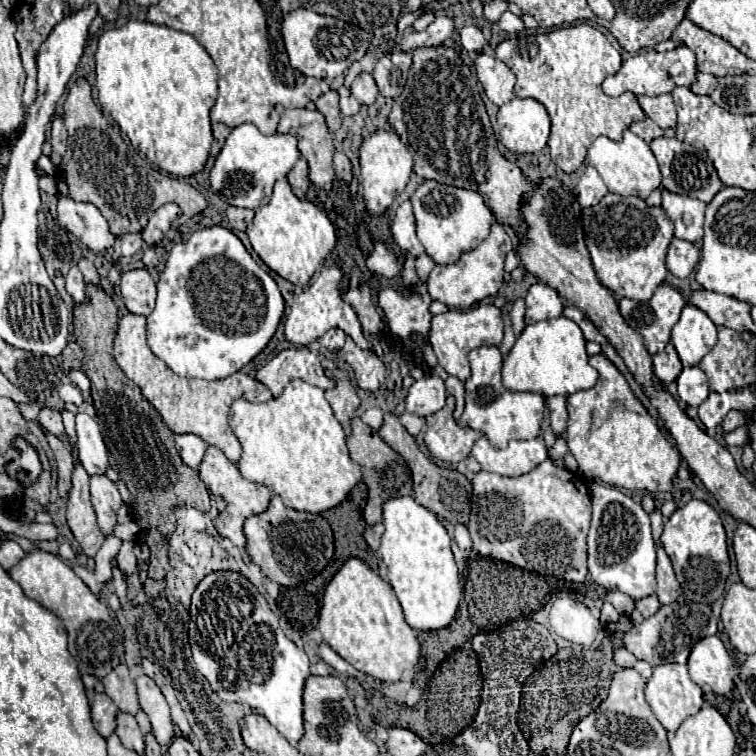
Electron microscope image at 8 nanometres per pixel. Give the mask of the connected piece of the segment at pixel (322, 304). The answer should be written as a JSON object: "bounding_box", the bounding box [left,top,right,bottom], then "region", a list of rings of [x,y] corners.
{"bounding_box":[285,267,373,351],"region":[[[323,267],[319,271],[319,275],[313,279],[313,283],[303,289],[301,293],[295,295],[295,301],[291,305],[291,311],[285,319],[285,339],[293,345],[307,345],[319,337],[325,335],[327,329],[331,327],[339,327],[343,329],[359,347],[365,347],[367,351],[373,349],[373,345],[365,339],[363,331],[361,331],[361,323],[357,319],[357,313],[353,311],[351,305],[347,305],[343,299],[341,299],[341,293],[339,293],[339,281],[341,281],[343,273],[339,267]]]}

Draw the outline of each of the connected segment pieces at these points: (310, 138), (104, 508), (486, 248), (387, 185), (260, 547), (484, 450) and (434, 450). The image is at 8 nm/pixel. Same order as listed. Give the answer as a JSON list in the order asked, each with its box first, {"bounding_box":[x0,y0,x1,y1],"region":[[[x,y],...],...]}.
[{"bounding_box":[277,105,335,191],"region":[[[277,105],[277,111],[281,115],[281,121],[279,121],[279,127],[277,127],[277,133],[289,133],[293,137],[299,139],[299,151],[301,155],[307,159],[309,163],[309,179],[313,185],[329,191],[331,189],[331,183],[335,179],[335,171],[333,171],[333,153],[335,153],[335,147],[333,147],[333,137],[325,125],[325,117],[319,113],[319,111],[309,111],[309,109],[285,109],[281,105]]]},{"bounding_box":[91,475,123,537],"region":[[[105,475],[91,477],[91,503],[95,507],[97,525],[105,537],[113,535],[117,525],[117,509],[123,503],[117,487]]]},{"bounding_box":[427,223,511,309],"region":[[[501,223],[491,225],[489,237],[479,243],[471,251],[463,251],[461,259],[451,265],[435,265],[433,271],[427,277],[427,289],[429,295],[441,303],[445,303],[449,309],[469,309],[473,303],[479,303],[487,297],[495,297],[497,291],[503,287],[503,265],[505,255],[511,251],[511,237],[507,235],[505,227]]]},{"bounding_box":[359,131,413,215],"region":[[[375,131],[369,139],[363,141],[359,149],[359,163],[365,207],[371,215],[383,215],[409,183],[409,175],[413,171],[413,157],[395,131]]]},{"bounding_box":[245,495,333,585],"region":[[[277,495],[271,497],[267,511],[245,521],[245,537],[253,563],[261,567],[267,579],[279,585],[297,585],[313,579],[333,557],[333,533],[329,523],[321,515],[285,507]]]},{"bounding_box":[471,437,547,477],"region":[[[481,437],[473,445],[471,455],[477,459],[483,471],[503,477],[519,477],[543,463],[547,459],[547,449],[541,437],[529,441],[509,441],[507,449],[495,449],[489,439]]]},{"bounding_box":[425,395,482,465],"region":[[[449,395],[445,407],[427,417],[425,433],[425,445],[431,455],[453,465],[465,459],[471,451],[471,445],[482,436],[473,429],[459,427],[453,418],[454,409],[455,398]]]}]

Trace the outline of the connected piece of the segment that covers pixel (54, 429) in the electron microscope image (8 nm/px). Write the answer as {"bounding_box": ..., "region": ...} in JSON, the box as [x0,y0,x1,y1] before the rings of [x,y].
{"bounding_box":[39,409,65,437],"region":[[[41,409],[39,411],[39,427],[43,431],[47,431],[49,435],[55,435],[55,437],[63,437],[65,429],[63,429],[63,421],[61,421],[61,413],[59,411],[51,411],[51,409]]]}

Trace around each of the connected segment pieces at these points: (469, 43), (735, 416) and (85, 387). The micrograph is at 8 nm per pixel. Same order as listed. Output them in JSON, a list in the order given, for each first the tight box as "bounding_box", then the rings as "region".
[{"bounding_box":[461,25,487,53],"region":[[[467,25],[467,27],[461,29],[461,45],[463,45],[469,53],[479,53],[485,43],[487,43],[487,41],[485,41],[485,37],[483,37],[483,33],[481,33],[479,27]]]},{"bounding_box":[723,411,747,433],"region":[[[731,411],[727,417],[725,417],[725,421],[723,421],[723,431],[725,433],[731,433],[731,431],[735,431],[737,427],[743,427],[747,421],[745,421],[745,415],[743,413],[739,413],[739,411]]]},{"bounding_box":[69,370,91,392],"region":[[[71,370],[69,372],[69,376],[82,392],[90,392],[91,383],[84,372],[81,372],[79,370]]]}]

